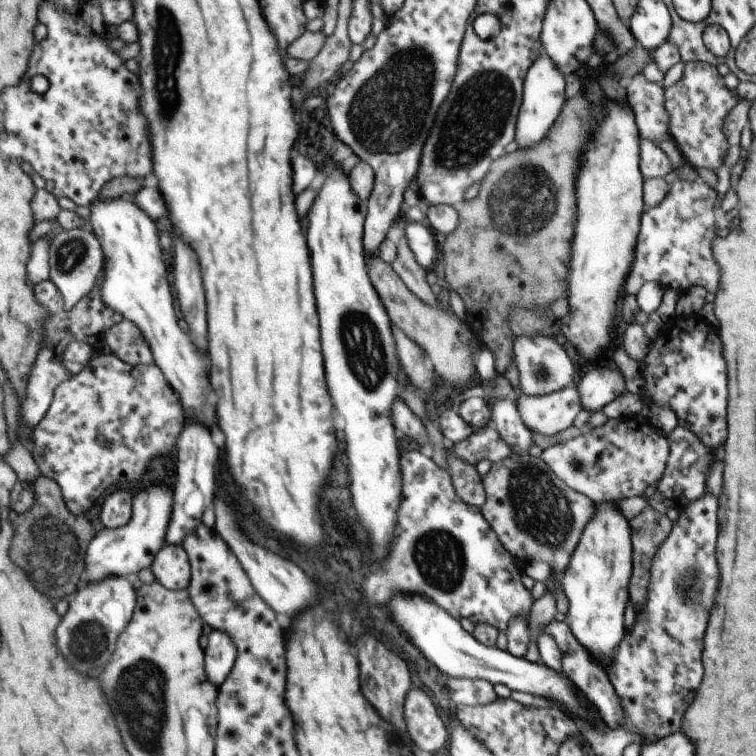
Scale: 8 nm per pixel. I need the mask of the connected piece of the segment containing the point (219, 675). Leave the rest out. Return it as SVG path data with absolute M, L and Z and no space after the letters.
M213 630L205 652L207 652L207 674L211 676L211 682L221 688L233 674L233 668L239 658L239 648L229 636L229 632Z

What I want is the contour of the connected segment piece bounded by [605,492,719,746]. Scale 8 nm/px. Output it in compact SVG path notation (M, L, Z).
M705 492L699 500L691 502L675 520L671 534L657 548L649 568L649 590L645 610L635 614L635 622L621 644L615 648L615 656L605 668L611 686L619 698L623 710L623 730L641 736L641 744L649 746L665 736L673 736L679 730L683 712L695 698L695 690L701 682L701 648L703 630L707 626L709 608L713 606L715 588L719 584L719 572L715 564L715 538L717 538L717 496Z

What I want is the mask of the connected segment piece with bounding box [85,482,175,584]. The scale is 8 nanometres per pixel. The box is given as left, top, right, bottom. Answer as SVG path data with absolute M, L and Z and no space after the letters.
M167 482L151 484L139 490L139 494L135 492L133 520L119 530L105 528L91 542L85 582L99 584L103 580L113 580L113 578L133 578L135 580L137 572L143 568L151 568L159 552L167 546L167 536L173 524L173 516L175 516L175 492Z

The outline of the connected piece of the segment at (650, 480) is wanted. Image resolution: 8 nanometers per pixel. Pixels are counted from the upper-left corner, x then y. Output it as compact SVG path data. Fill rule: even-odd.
M607 420L591 432L543 450L541 460L567 486L591 498L595 504L619 502L625 498L641 498L643 490L663 478L669 458L667 438L659 432L653 420Z

